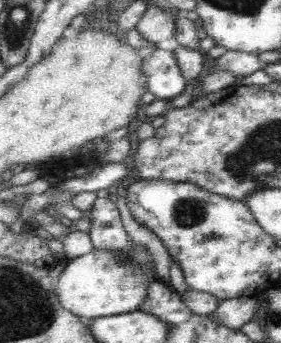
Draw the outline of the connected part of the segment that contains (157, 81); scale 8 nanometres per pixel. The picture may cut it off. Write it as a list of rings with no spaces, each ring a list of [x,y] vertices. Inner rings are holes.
[[[155,49],[145,58],[144,70],[149,74],[149,93],[155,99],[174,100],[186,88],[175,52]]]

